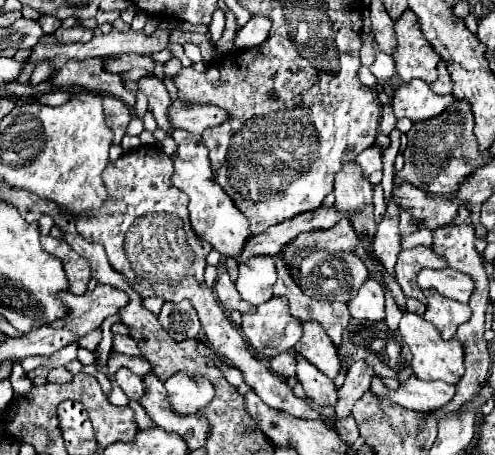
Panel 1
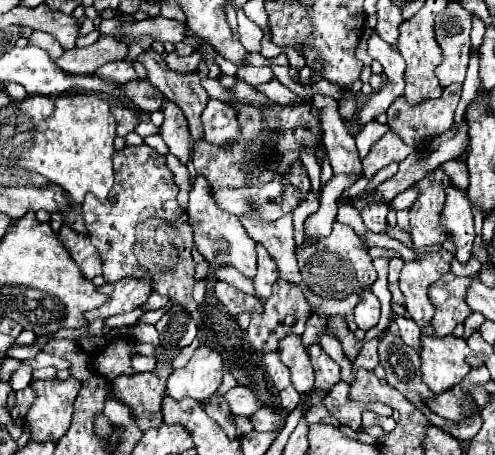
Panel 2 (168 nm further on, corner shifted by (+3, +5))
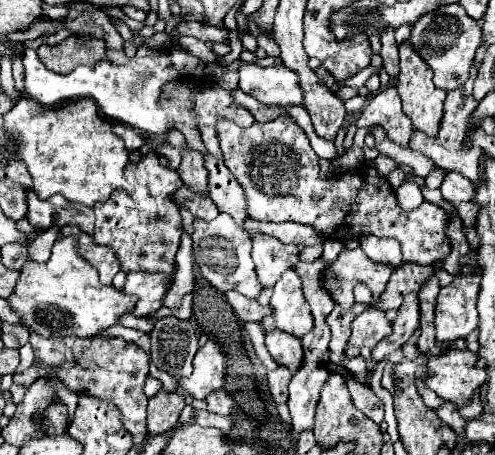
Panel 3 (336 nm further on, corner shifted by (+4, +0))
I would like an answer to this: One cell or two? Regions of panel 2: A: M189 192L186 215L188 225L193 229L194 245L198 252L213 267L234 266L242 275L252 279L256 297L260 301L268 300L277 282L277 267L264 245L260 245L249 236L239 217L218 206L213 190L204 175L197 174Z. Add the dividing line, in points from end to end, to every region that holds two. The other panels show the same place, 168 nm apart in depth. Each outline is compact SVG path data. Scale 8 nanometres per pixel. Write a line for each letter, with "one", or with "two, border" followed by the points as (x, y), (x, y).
A: two, border (256, 242), (256, 268), (252, 278)

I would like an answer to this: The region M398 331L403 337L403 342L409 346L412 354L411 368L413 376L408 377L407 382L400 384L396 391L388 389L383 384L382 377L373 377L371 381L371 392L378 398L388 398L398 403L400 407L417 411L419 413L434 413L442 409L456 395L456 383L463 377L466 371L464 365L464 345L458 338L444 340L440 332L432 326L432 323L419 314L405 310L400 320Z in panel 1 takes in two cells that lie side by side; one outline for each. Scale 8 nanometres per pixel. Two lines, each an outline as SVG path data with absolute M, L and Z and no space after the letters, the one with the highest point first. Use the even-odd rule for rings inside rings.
M405 310L400 320L398 331L403 342L409 346L412 354L411 368L417 379L425 381L441 380L450 385L456 385L466 371L464 365L464 345L458 338L444 340L432 323L419 314Z
M415 375L408 377L407 382L400 384L396 391L388 389L379 376L373 377L370 384L371 392L378 398L391 399L400 407L419 413L434 413L445 407L456 395L455 385L441 380L425 381L417 379Z

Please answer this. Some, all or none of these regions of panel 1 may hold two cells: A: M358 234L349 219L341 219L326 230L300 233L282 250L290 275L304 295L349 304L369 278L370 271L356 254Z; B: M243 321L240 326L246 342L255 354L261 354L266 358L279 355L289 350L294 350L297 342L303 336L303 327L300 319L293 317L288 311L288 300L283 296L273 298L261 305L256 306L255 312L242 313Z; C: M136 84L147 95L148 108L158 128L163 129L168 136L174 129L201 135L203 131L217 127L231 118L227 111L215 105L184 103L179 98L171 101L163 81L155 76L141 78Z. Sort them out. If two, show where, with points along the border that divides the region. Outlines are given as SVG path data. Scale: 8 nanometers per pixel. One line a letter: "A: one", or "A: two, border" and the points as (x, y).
A: one
B: one
C: two, border (172, 101), (168, 107), (167, 118), (174, 128)

